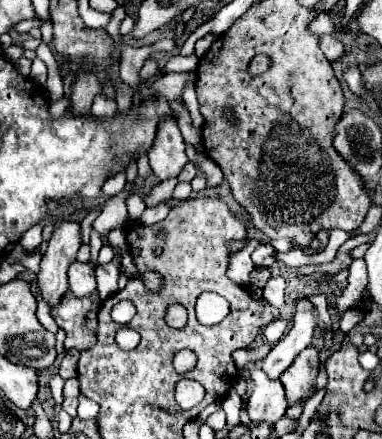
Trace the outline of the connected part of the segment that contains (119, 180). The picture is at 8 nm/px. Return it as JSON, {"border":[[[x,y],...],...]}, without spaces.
{"border":[[[120,172],[120,174],[116,174],[114,178],[110,178],[110,180],[104,182],[102,192],[104,192],[106,196],[116,196],[116,194],[124,188],[124,184],[126,184],[126,174]]]}

